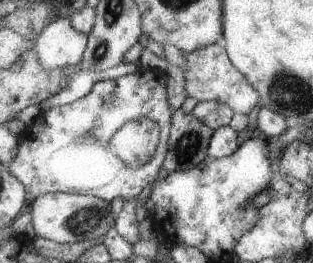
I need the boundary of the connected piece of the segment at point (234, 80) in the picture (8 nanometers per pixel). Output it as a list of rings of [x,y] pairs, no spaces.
[[[222,42],[210,44],[207,47],[200,48],[196,52],[184,52],[186,56],[186,64],[184,64],[185,88],[187,97],[196,98],[202,101],[220,101],[231,106],[236,114],[250,114],[254,108],[262,106],[262,96],[256,90],[255,85],[251,83],[235,68],[228,51]]]

